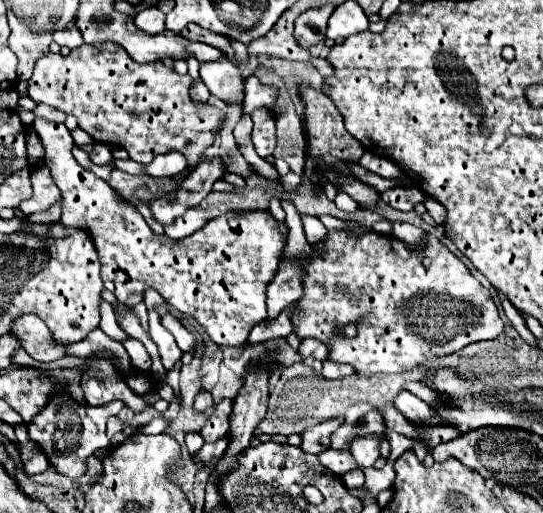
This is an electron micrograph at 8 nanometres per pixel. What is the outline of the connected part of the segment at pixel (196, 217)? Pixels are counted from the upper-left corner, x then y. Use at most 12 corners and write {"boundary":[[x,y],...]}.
{"boundary":[[190,209],[164,227],[178,241],[206,225],[206,209]]}

